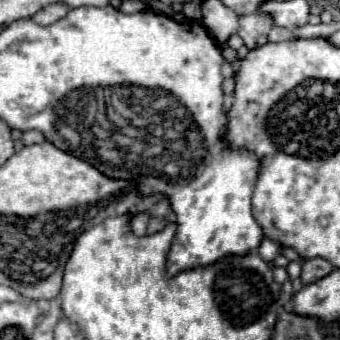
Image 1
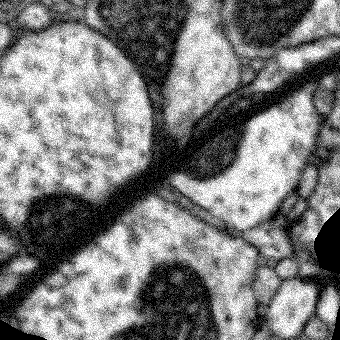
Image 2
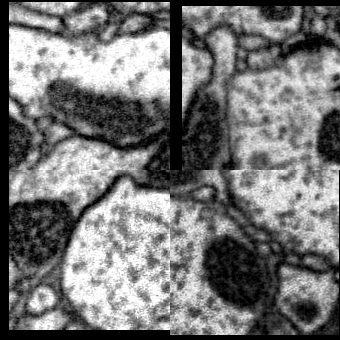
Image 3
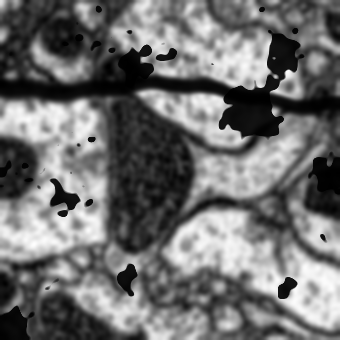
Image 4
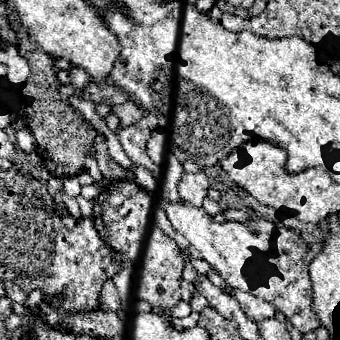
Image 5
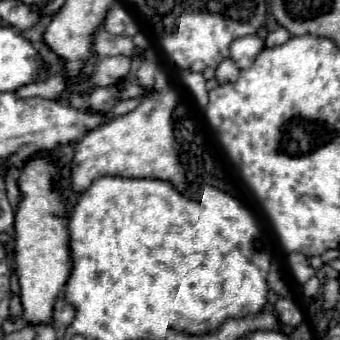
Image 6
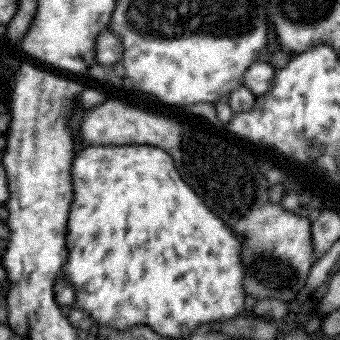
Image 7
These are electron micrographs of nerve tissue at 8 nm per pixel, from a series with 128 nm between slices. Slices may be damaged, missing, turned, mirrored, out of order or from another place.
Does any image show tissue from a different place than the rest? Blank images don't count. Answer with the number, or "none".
5

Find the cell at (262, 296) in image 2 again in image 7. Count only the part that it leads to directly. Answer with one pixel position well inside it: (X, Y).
(242, 100)

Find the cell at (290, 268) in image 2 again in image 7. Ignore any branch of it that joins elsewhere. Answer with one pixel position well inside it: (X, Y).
(260, 78)

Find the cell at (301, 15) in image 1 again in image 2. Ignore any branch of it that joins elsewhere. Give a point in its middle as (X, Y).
(293, 302)

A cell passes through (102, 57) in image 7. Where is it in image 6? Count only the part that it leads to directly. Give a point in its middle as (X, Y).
(118, 21)

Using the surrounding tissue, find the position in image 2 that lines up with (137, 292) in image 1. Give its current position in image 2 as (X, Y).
(63, 108)

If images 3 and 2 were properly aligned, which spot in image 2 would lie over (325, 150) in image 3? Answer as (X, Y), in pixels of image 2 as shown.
(148, 303)

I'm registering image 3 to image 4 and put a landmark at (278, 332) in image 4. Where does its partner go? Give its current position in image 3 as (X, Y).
(49, 19)

